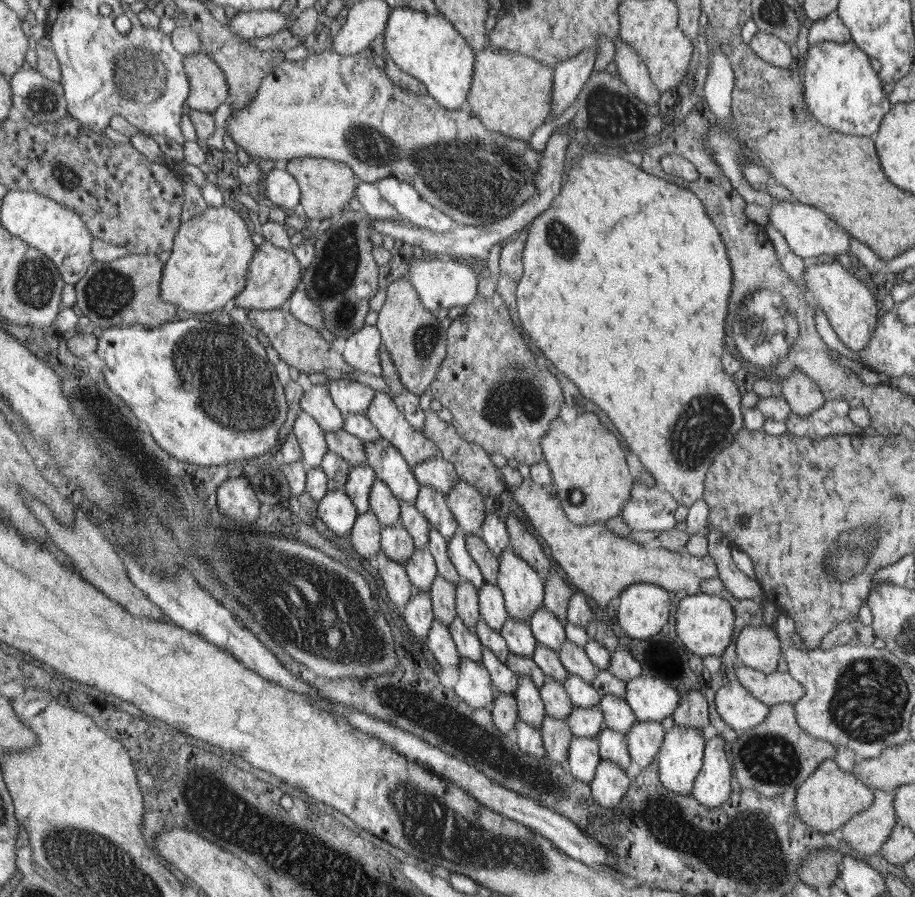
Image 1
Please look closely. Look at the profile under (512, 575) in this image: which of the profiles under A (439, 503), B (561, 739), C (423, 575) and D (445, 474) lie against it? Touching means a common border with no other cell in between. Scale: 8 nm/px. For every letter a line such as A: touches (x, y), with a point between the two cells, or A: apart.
A: apart
B: apart
C: apart
D: apart

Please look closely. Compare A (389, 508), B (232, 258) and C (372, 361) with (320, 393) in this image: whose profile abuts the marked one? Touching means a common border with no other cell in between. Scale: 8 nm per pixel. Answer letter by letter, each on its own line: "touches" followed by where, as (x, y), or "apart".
A: apart
B: apart
C: apart

